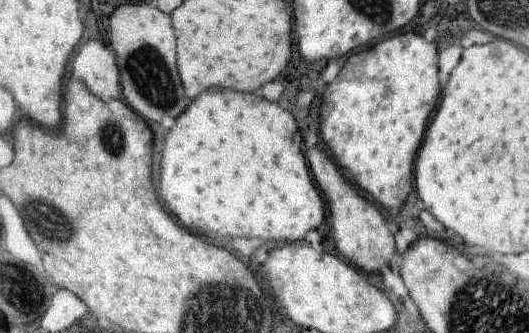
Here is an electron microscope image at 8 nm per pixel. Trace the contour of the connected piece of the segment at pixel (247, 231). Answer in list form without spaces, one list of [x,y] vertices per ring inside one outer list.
[[[233,89],[203,91],[187,107],[187,111],[183,111],[183,115],[179,115],[179,119],[175,121],[175,125],[169,129],[169,133],[165,137],[163,153],[161,153],[159,193],[161,193],[167,209],[171,211],[171,215],[181,219],[181,223],[191,231],[193,231],[193,221],[195,221],[197,233],[203,233],[203,235],[213,233],[219,239],[223,239],[223,237],[225,239],[227,237],[257,237],[257,239],[265,239],[265,241],[301,241],[309,229],[315,229],[325,219],[325,203],[319,197],[319,191],[315,189],[315,185],[311,183],[311,173],[309,173],[309,167],[301,153],[301,143],[303,143],[303,139],[299,135],[297,121],[291,117],[289,111],[281,109],[277,103],[269,103],[263,97],[249,95],[249,93],[235,93]]]

